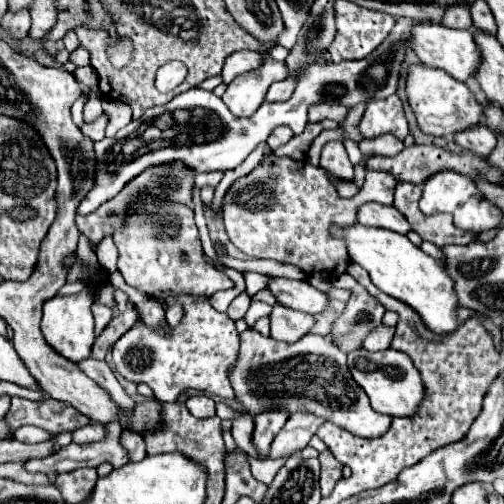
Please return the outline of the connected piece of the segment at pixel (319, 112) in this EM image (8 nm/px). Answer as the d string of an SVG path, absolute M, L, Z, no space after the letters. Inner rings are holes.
M318 103L318 105L310 105L308 109L308 121L316 123L316 121L324 121L324 119L334 119L334 121L342 121L346 117L348 109L344 105L338 103Z

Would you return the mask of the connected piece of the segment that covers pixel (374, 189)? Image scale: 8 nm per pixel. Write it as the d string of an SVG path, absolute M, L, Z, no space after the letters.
M264 155L264 159L260 161L260 165L246 177L238 179L230 191L224 197L224 205L222 205L222 213L224 213L224 225L228 231L230 241L244 251L250 257L258 257L258 259L276 259L282 263L292 263L296 267L300 267L306 275L316 275L316 273L326 273L326 275L336 275L340 277L346 267L350 265L350 257L346 253L346 243L342 239L336 239L330 235L330 227L338 225L338 227L350 227L356 223L356 215L360 205L368 203L368 201L378 201L384 205L392 203L394 197L394 187L396 187L396 179L386 173L386 171L374 171L374 169L366 170L366 183L360 189L360 193L352 199L342 199L336 193L336 187L330 183L326 171L322 171L322 167L314 167L308 161L294 161L288 157L274 157Z

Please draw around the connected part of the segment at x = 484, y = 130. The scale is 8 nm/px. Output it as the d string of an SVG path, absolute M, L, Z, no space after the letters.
M486 125L476 127L474 131L464 131L462 135L456 135L454 141L462 149L470 149L472 153L476 153L482 159L488 159L488 155L496 147L496 135Z

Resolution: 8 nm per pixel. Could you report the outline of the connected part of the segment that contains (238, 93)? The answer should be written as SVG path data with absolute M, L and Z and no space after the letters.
M268 53L266 61L260 69L238 75L226 89L222 101L224 105L232 111L234 117L250 117L258 107L264 103L266 91L272 83L284 81L288 77L288 67L286 63L278 63L270 59Z

